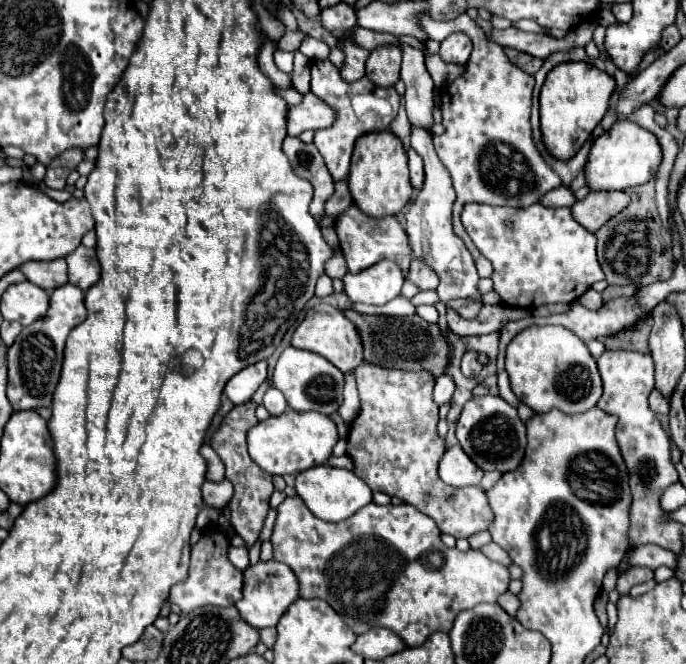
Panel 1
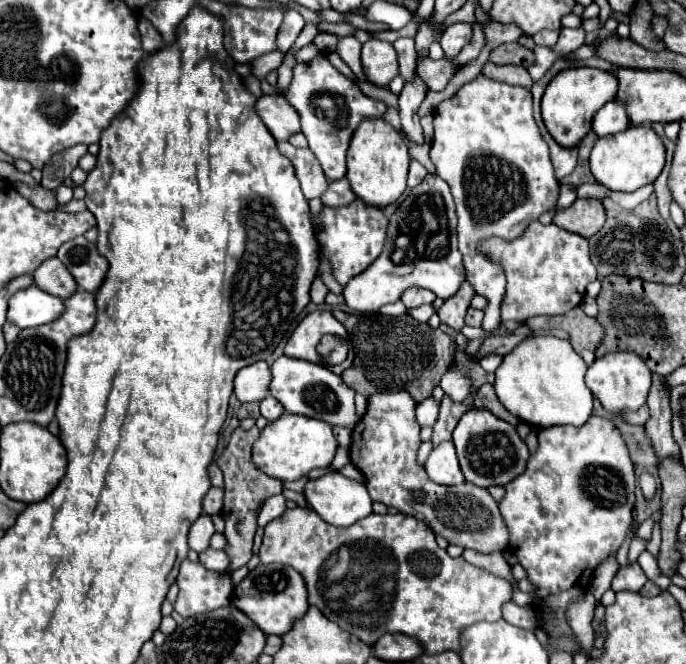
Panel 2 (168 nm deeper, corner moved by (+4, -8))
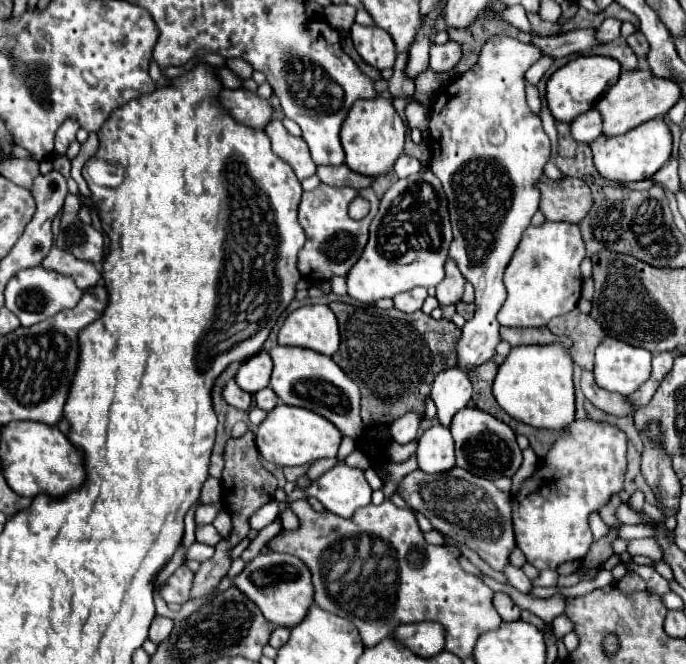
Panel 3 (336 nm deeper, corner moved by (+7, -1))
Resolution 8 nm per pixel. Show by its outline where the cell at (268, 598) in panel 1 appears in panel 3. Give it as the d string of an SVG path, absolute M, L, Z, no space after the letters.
M262 552L258 554L246 568L232 580L236 588L242 590L264 614L268 622L276 626L293 628L306 616L312 598L312 580L306 564L292 554L276 554L276 552Z

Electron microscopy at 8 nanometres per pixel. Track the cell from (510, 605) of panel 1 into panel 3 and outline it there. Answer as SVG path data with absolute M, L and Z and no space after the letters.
M496 592L494 594L494 606L496 606L498 614L502 616L502 620L506 620L506 622L520 618L520 608L512 602L510 596L506 596L502 592Z

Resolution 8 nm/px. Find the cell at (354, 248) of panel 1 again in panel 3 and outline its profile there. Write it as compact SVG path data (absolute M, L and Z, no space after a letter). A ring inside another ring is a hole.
M320 184L316 190L304 192L300 210L298 210L298 220L304 226L308 240L298 256L300 274L314 282L330 280L332 276L346 276L348 270L358 262L368 242L368 226L378 212L378 202L380 200L372 188L352 190L352 188L332 188L332 186ZM356 196L362 196L370 202L370 214L362 220L352 220L348 216L348 202L352 202Z

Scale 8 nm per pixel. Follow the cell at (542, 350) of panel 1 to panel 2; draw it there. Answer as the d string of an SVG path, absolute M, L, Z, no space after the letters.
M531 337L531 341L521 341L509 355L505 355L503 363L499 365L499 369L495 371L495 393L499 397L499 401L503 403L503 407L519 417L521 421L535 425L535 427L553 427L553 425L573 425L573 427L581 427L589 415L591 415L591 407L593 407L593 393L587 389L585 385L585 371L587 365L585 361L575 353L575 349L571 349L571 343L565 339L557 339L557 337Z

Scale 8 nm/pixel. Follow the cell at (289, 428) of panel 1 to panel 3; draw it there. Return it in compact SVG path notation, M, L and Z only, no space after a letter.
M280 404L272 412L268 412L266 420L258 426L256 432L258 452L264 460L278 466L302 466L312 464L318 458L332 458L338 454L340 440L340 430L336 430L336 426L332 426L332 422L328 422L320 414L286 404Z

